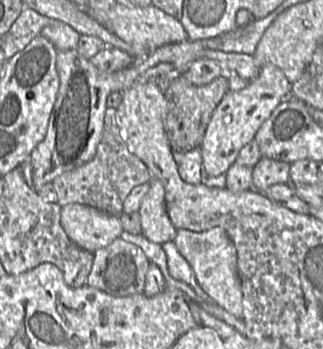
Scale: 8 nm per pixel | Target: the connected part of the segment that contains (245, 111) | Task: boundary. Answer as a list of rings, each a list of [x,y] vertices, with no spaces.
[[[263,65],[255,81],[237,91],[228,91],[214,110],[200,144],[203,172],[215,177],[225,174],[235,163],[240,150],[250,143],[273,110],[284,100],[289,100],[292,84],[278,67]]]

